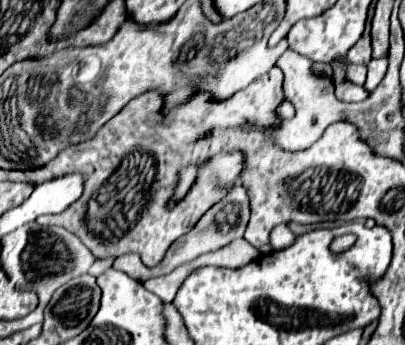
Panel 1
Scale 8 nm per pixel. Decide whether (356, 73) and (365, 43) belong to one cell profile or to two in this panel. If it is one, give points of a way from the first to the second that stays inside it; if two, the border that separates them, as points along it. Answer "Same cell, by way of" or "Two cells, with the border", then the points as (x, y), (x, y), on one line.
Two cells, with the border (345, 64), (363, 64), (368, 66)

